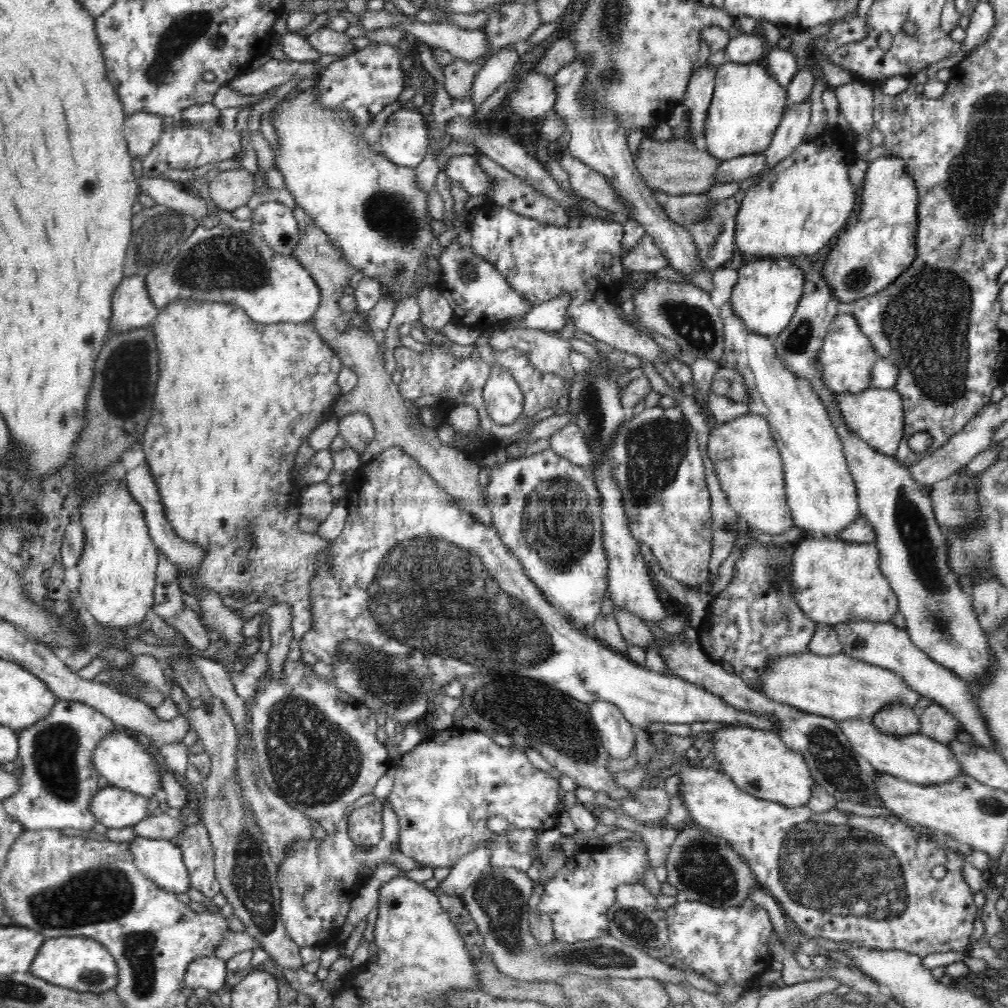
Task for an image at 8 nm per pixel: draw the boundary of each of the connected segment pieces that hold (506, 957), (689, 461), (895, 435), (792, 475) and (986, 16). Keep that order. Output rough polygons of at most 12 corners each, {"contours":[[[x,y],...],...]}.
{"contours":[[[490,866],[460,895],[489,960],[520,982],[566,974],[686,983],[610,934],[540,946],[533,882]],[[679,406],[645,408],[603,455],[574,422],[549,446],[607,462],[629,531],[668,577],[706,588],[705,464]],[[870,387],[835,394],[844,423],[894,457],[904,437],[902,397]],[[720,308],[719,366],[748,387],[784,465],[795,526],[858,520],[842,441],[807,378]],[[979,1],[965,29],[962,48],[954,56],[932,63],[928,78],[951,69],[980,46],[994,26],[989,2]]]}

